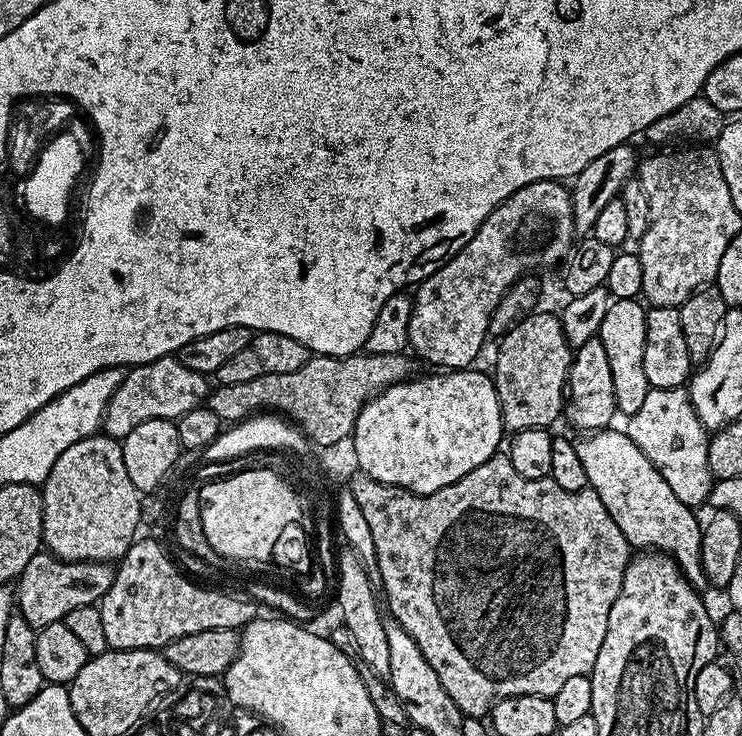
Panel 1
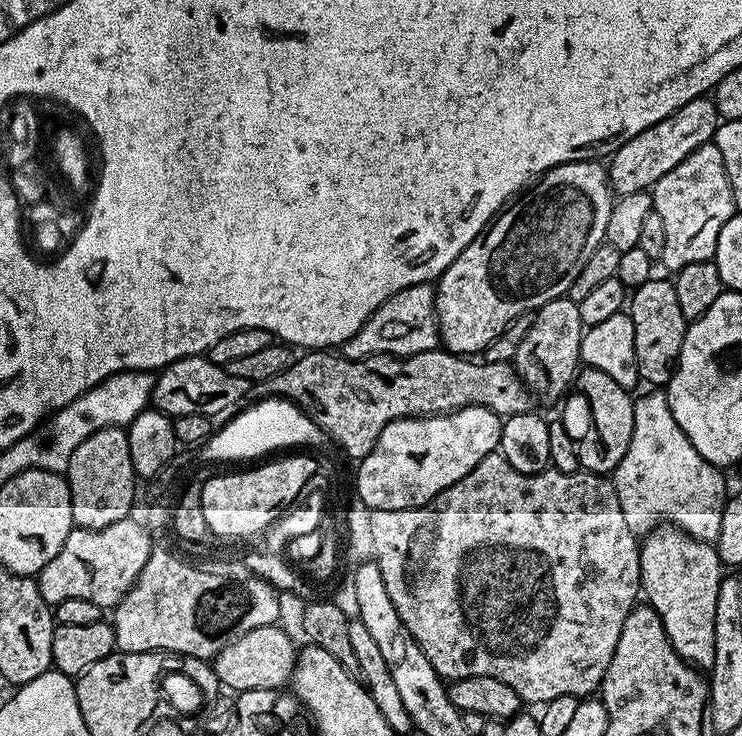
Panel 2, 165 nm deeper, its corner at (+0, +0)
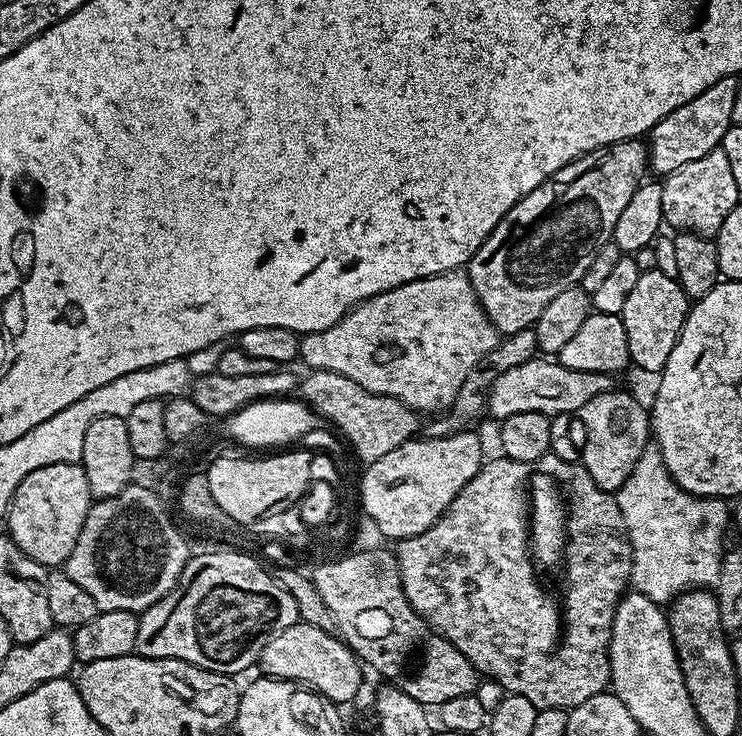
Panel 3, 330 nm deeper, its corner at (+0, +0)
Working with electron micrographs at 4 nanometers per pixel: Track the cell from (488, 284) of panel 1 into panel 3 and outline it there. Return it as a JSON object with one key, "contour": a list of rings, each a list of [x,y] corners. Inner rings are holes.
{"contour":[[[643,139],[624,140],[621,144],[610,144],[607,148],[595,148],[585,156],[579,156],[577,160],[571,160],[569,164],[562,166],[562,170],[558,170],[549,180],[542,182],[542,186],[530,190],[530,194],[522,197],[502,217],[498,222],[498,226],[494,226],[492,233],[484,239],[482,246],[473,254],[472,259],[468,261],[466,271],[470,282],[474,286],[474,294],[482,306],[482,310],[487,314],[488,320],[494,325],[501,337],[518,334],[518,330],[526,330],[527,328],[533,327],[536,319],[542,314],[542,310],[546,310],[546,305],[558,293],[567,288],[575,288],[579,285],[580,279],[586,274],[586,266],[590,266],[590,262],[594,262],[594,254],[598,254],[600,247],[611,241],[614,222],[618,222],[618,217],[622,215],[622,210],[625,208],[626,202],[630,202],[630,197],[634,195],[634,190],[639,188],[645,179],[644,172],[647,173],[648,171],[648,146]]]}

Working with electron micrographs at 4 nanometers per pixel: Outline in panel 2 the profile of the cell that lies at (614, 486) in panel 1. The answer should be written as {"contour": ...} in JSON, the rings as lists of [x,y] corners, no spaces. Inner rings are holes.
{"contour":[[[663,523],[643,537],[640,544],[640,587],[647,607],[660,616],[674,650],[697,670],[714,666],[714,609],[718,586],[726,575],[715,547],[681,528]]]}

